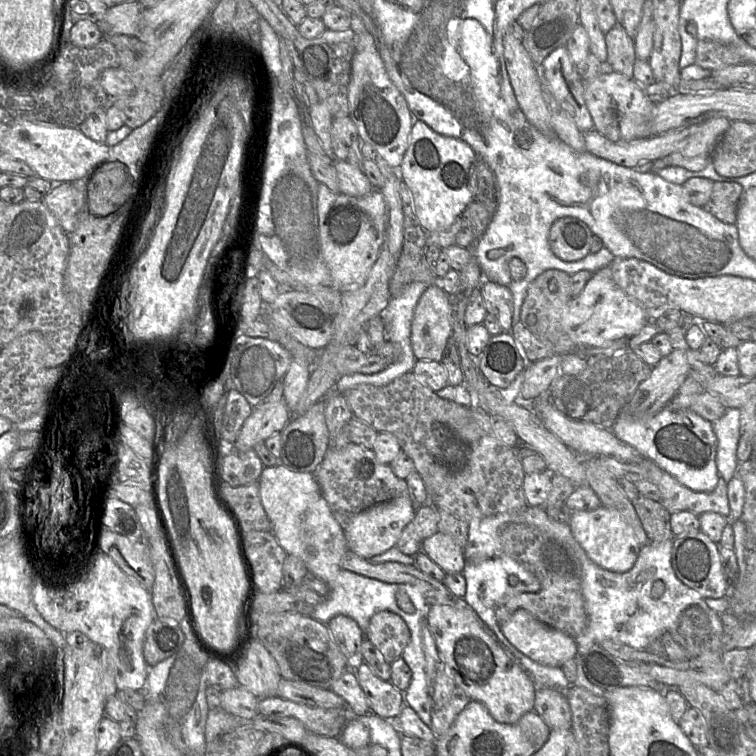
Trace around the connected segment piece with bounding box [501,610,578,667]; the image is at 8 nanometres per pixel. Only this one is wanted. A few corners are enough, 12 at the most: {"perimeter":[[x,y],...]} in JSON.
{"perimeter":[[518,610],[501,632],[541,665],[576,658],[575,639]]}

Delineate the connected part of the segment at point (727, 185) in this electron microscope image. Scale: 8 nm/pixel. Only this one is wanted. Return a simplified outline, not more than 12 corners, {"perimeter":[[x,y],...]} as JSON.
{"perimeter":[[714,181],[702,208],[735,224],[742,195],[738,183]]}

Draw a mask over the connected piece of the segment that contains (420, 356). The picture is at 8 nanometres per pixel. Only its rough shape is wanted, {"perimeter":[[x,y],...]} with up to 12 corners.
{"perimeter":[[429,285],[414,310],[417,360],[440,362],[453,334],[451,297]]}

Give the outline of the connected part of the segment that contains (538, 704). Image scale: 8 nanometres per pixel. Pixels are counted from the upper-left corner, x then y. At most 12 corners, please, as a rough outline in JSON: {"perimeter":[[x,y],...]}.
{"perimeter":[[538,686],[533,711],[550,728],[571,729],[565,695]]}

